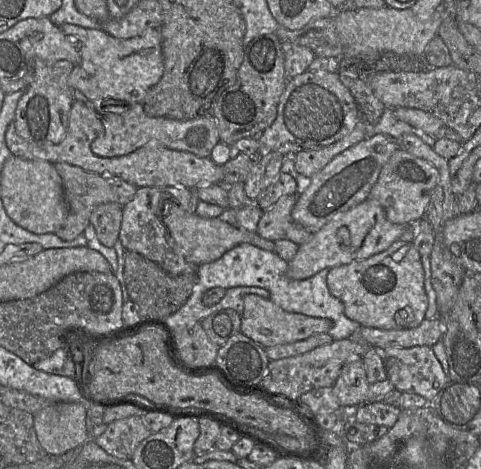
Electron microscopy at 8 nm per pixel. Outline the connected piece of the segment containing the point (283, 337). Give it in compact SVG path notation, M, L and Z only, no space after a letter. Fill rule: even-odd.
M247 295L241 313L240 333L264 348L304 340L312 335L328 333L333 322L325 318L316 318L299 313L291 313L276 305L270 298L259 295Z

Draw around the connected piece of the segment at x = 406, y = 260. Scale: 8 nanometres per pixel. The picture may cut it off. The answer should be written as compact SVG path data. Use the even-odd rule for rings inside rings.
M397 240L385 251L367 259L330 268L326 282L329 292L343 303L345 315L362 327L411 329L419 326L425 319L428 299L424 289L424 270L420 253L412 243Z

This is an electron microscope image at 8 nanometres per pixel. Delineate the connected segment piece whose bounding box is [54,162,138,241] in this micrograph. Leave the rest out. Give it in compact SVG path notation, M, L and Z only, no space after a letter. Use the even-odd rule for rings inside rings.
M55 163L54 167L61 177L64 197L68 206L67 216L54 234L64 241L71 241L84 233L90 224L90 216L97 206L105 203L116 203L124 206L132 200L138 189L120 178L101 176L68 163Z

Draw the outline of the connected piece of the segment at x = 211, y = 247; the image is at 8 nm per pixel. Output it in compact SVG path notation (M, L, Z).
M171 200L163 201L159 206L159 217L174 239L179 252L188 263L196 266L218 260L226 252L239 244L248 243L266 251L274 252L274 242L244 229L230 225L216 218L203 218L195 213L183 210Z

